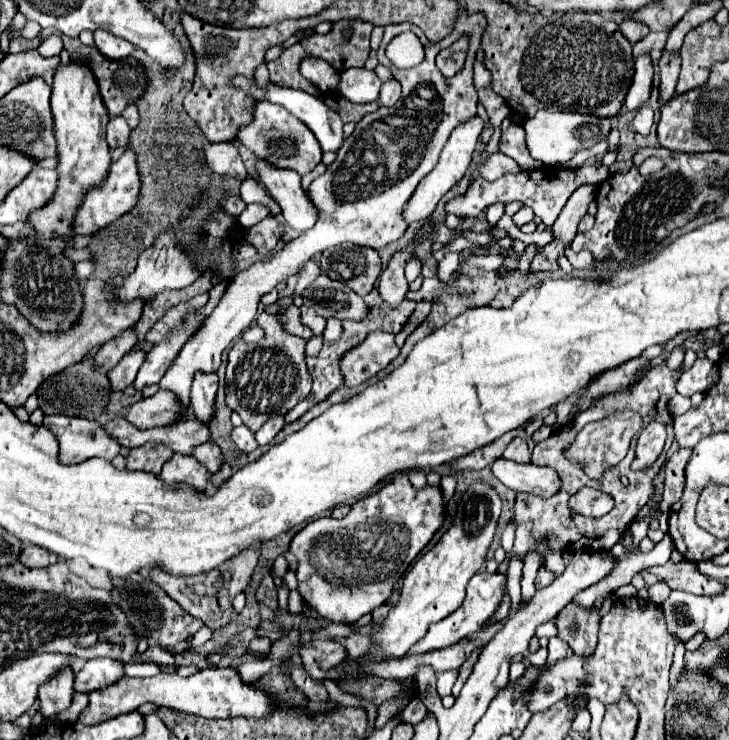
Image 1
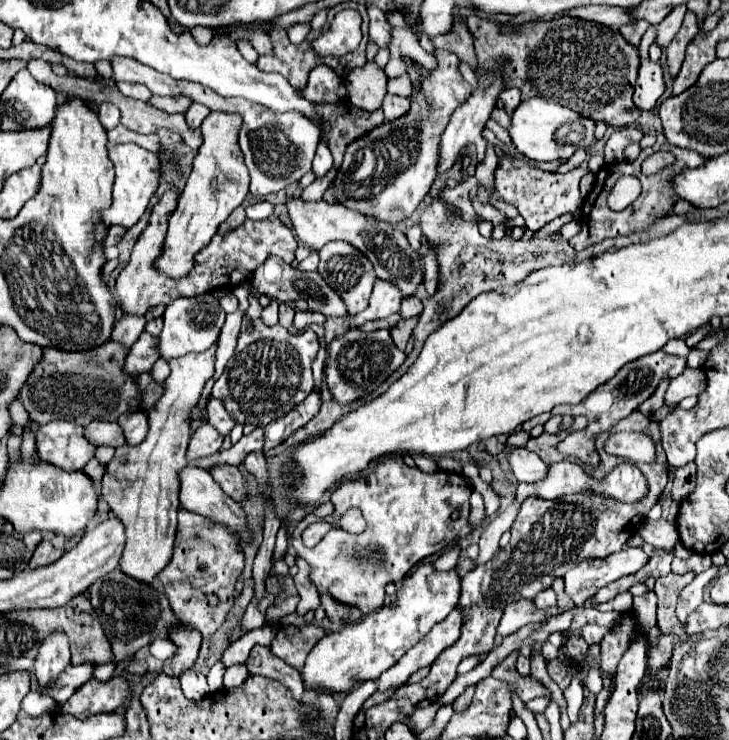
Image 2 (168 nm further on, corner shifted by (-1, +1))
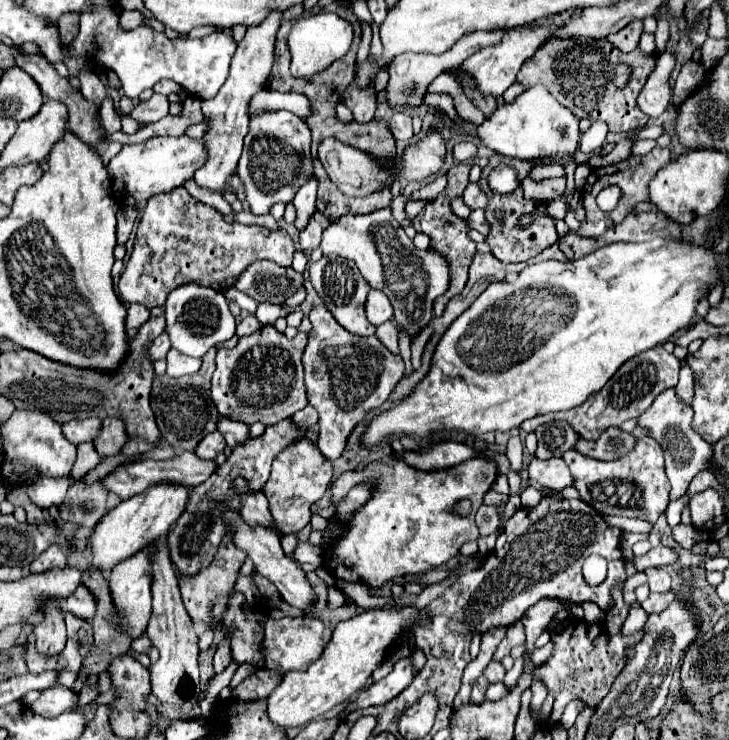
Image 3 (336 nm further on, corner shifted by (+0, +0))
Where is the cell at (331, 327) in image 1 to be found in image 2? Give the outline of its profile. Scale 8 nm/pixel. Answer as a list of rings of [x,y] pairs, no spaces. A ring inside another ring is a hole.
[[[298,311],[296,319],[293,320],[293,326],[298,329],[308,327],[310,323],[318,323],[318,325],[326,325],[326,317],[320,313],[312,313],[312,311]]]

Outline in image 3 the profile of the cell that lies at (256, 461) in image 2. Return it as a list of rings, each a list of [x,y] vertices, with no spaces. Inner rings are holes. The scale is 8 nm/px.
[[[225,638],[225,640],[219,644],[217,652],[215,652],[215,658],[213,658],[213,670],[215,670],[215,672],[223,672],[223,670],[229,666],[229,662],[231,662],[229,640]]]

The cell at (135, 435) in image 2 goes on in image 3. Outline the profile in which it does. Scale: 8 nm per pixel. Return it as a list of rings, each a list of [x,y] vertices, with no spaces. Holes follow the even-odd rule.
[[[113,418],[101,420],[101,430],[93,438],[93,446],[101,456],[119,454],[125,442],[127,442],[127,436],[125,436],[125,426],[121,424],[121,420],[113,420]]]

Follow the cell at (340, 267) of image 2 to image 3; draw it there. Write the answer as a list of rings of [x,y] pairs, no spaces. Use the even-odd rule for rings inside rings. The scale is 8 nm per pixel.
[[[325,254],[319,262],[313,262],[309,266],[309,280],[313,284],[313,288],[317,290],[319,298],[323,300],[323,304],[329,308],[329,312],[333,312],[335,320],[351,334],[355,336],[371,336],[375,334],[375,326],[371,326],[365,320],[365,298],[369,294],[369,286],[365,284],[363,276],[357,272],[357,266],[351,260],[345,260],[337,254]]]

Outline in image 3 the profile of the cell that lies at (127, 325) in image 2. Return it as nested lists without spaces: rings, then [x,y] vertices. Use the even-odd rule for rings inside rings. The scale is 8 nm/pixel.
[[[131,304],[129,314],[127,314],[127,328],[141,328],[149,320],[149,308],[143,304]]]

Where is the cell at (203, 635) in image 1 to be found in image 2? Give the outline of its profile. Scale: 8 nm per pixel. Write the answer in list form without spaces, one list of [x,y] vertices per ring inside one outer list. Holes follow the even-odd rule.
[[[156,639],[154,643],[150,643],[150,653],[154,653],[156,659],[170,659],[176,653],[176,645],[170,639]]]

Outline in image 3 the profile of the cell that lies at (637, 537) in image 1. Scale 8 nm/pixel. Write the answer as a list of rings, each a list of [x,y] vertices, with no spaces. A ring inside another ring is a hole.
[[[657,546],[653,550],[649,550],[645,556],[635,558],[635,566],[639,572],[643,572],[645,568],[653,568],[653,566],[667,566],[667,564],[675,564],[679,560],[679,554],[667,546]]]

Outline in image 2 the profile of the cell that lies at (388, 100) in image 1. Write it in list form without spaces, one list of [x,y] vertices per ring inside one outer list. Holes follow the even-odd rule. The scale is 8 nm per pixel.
[[[386,95],[382,109],[384,109],[386,119],[398,119],[400,115],[404,115],[410,109],[410,101],[400,95]]]

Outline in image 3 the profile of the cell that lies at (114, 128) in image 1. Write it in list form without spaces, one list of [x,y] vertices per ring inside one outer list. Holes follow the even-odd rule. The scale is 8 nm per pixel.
[[[81,70],[81,72],[77,74],[77,78],[79,78],[79,82],[81,82],[81,88],[79,88],[81,94],[83,94],[89,102],[101,106],[105,94],[107,94],[107,88],[105,88],[105,84],[99,80],[99,76],[97,76],[95,72]]]

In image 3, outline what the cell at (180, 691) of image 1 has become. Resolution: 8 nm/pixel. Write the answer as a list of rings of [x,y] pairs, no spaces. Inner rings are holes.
[[[51,686],[41,696],[31,704],[31,712],[39,714],[43,718],[53,718],[59,716],[61,712],[75,710],[77,704],[77,694],[71,692],[65,686]]]

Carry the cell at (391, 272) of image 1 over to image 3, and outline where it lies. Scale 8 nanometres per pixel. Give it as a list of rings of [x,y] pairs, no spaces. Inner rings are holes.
[[[369,292],[365,302],[365,316],[373,326],[379,326],[393,318],[393,308],[389,304],[389,298],[383,292]]]

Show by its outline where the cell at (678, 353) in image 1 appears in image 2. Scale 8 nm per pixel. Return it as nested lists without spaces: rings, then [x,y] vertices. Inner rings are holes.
[[[665,377],[660,382],[652,396],[649,397],[644,403],[642,403],[642,405],[638,407],[638,410],[645,415],[653,415],[658,409],[660,409],[664,404],[665,393],[669,383],[670,378]]]

